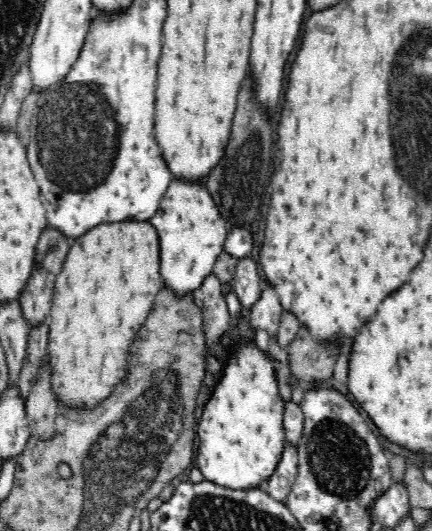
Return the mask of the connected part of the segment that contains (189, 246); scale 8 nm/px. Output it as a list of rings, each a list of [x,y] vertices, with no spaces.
[[[171,182],[150,225],[158,241],[162,289],[172,295],[174,301],[191,301],[193,293],[199,291],[213,273],[228,238],[224,219],[217,213],[206,186]]]

